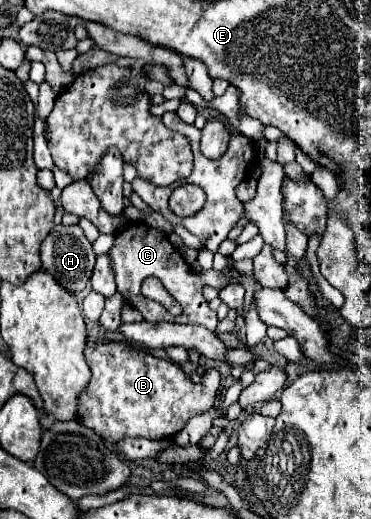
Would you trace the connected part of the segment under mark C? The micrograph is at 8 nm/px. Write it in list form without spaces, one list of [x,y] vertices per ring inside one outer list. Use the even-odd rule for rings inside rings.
[[[129,222],[125,230],[115,234],[113,248],[109,250],[111,266],[113,266],[113,276],[117,282],[117,290],[123,294],[125,302],[135,306],[147,322],[179,322],[179,324],[201,324],[215,332],[219,320],[217,312],[209,308],[207,300],[203,298],[203,288],[211,286],[215,290],[221,290],[229,284],[227,276],[217,272],[217,270],[205,270],[205,272],[193,272],[193,268],[185,262],[185,258],[179,254],[177,248],[169,242],[169,238],[159,230],[143,222]],[[149,276],[155,276],[163,282],[167,292],[181,304],[183,314],[181,316],[171,316],[159,302],[153,302],[141,294],[141,282]]]

